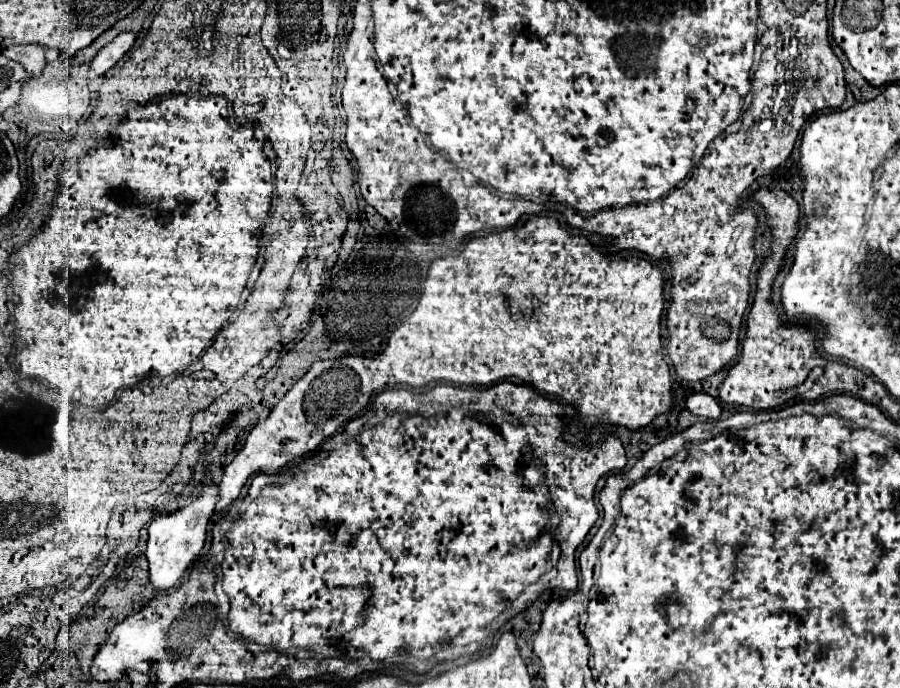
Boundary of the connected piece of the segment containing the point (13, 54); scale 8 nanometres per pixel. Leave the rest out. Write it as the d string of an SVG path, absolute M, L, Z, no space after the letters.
M17 45L9 47L9 51L3 53L11 61L17 61L23 65L27 79L39 77L41 71L45 69L45 49L43 47L33 47L33 45Z

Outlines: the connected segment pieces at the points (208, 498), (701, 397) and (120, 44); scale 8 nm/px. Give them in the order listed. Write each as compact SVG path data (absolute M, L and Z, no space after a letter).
M213 479L203 481L203 489L199 497L185 505L183 509L177 509L175 513L169 515L159 515L151 521L149 525L149 539L147 539L147 549L145 557L149 561L149 573L151 573L151 583L157 589L171 589L177 585L189 567L189 563L199 555L205 543L205 531L211 515L215 513L215 503L219 501L219 489Z
M693 393L693 395L689 395L687 397L687 409L693 415L705 417L705 419L717 419L721 415L719 403L707 393Z
M121 33L121 35L117 35L111 43L107 43L95 55L95 59L89 65L89 71L93 75L103 75L105 71L109 71L131 49L133 43L135 43L135 35L133 33Z

